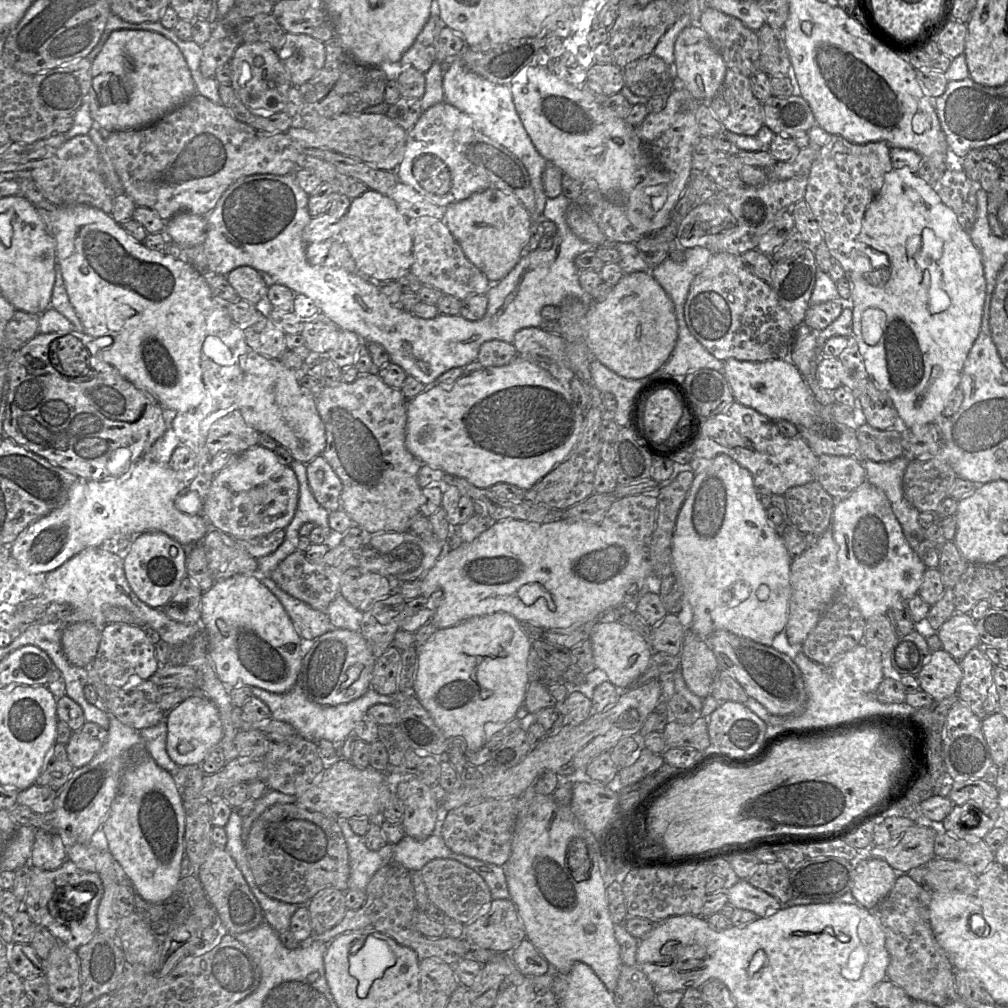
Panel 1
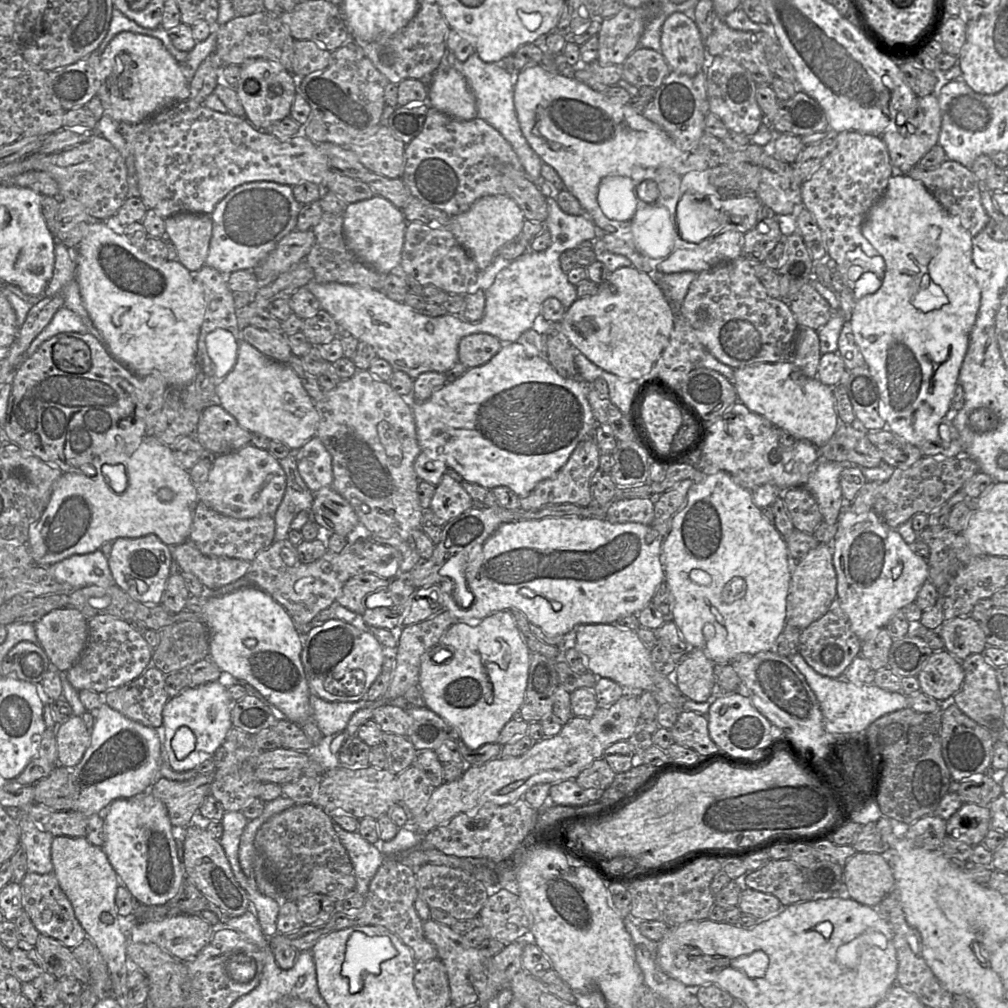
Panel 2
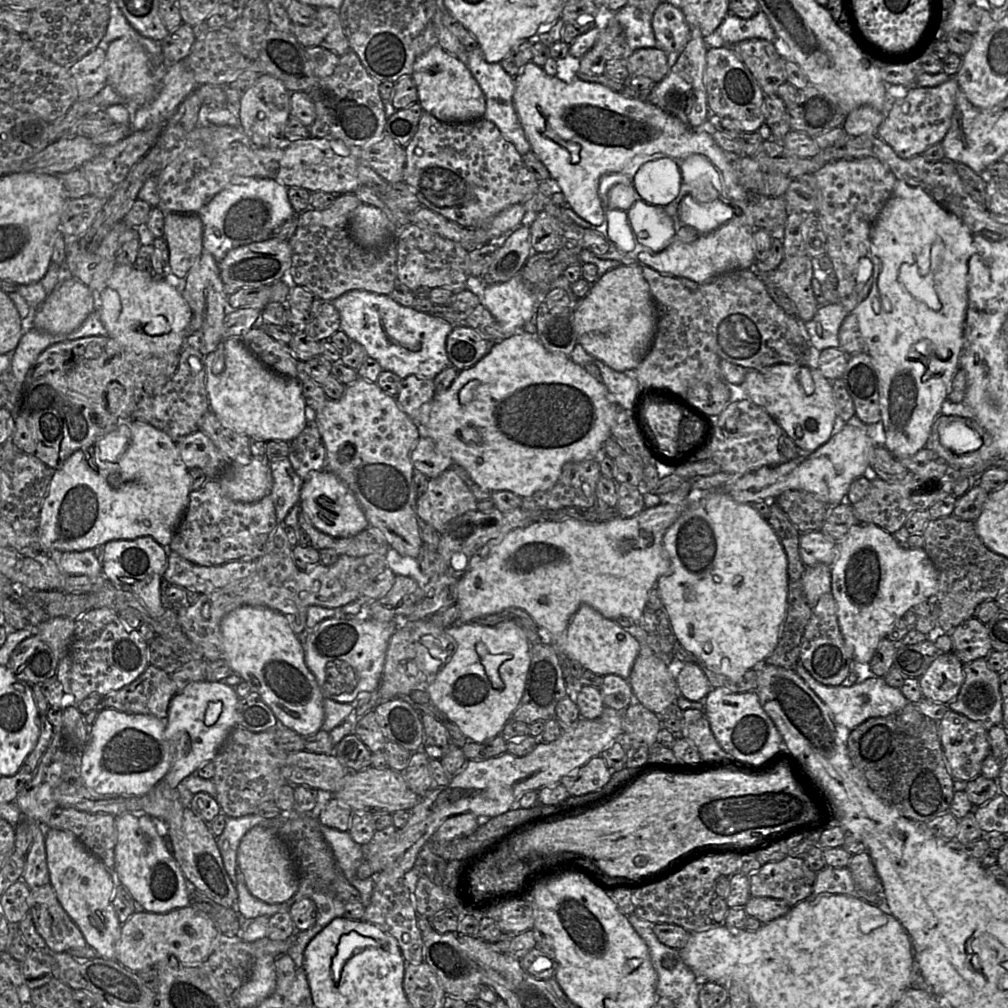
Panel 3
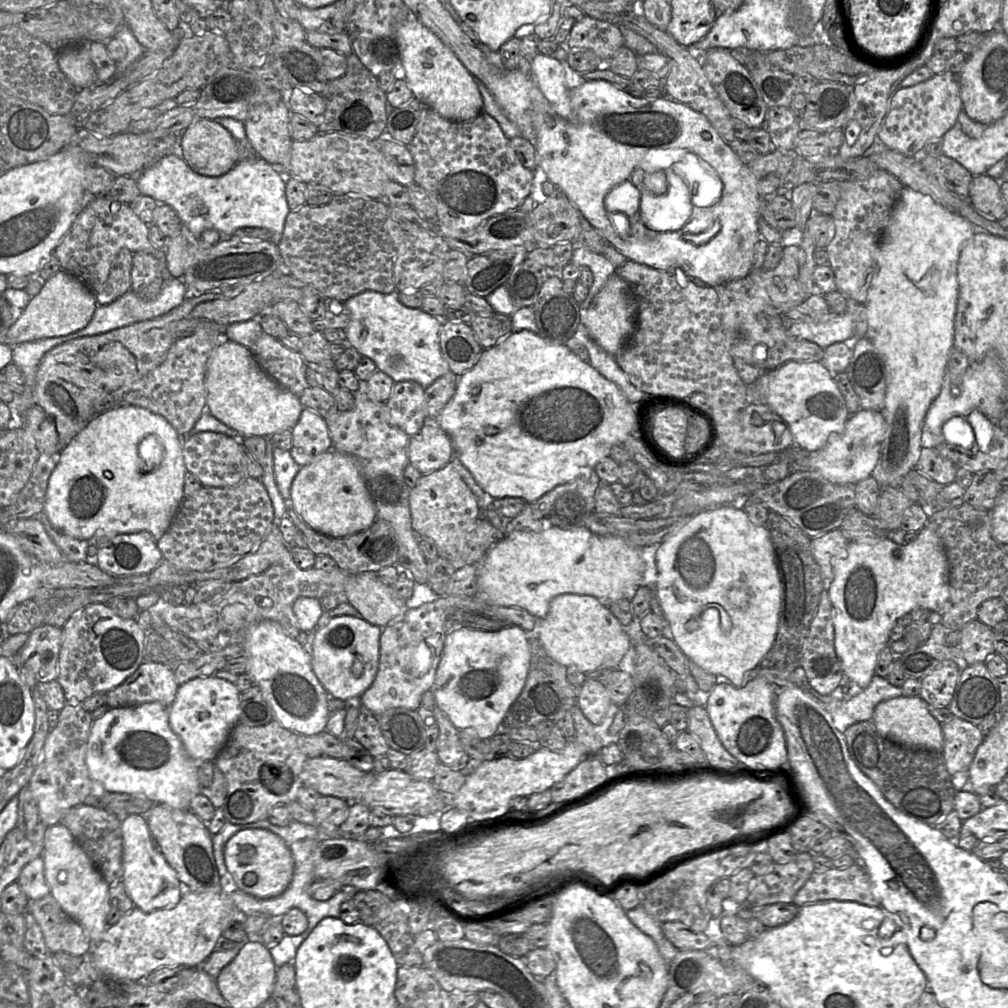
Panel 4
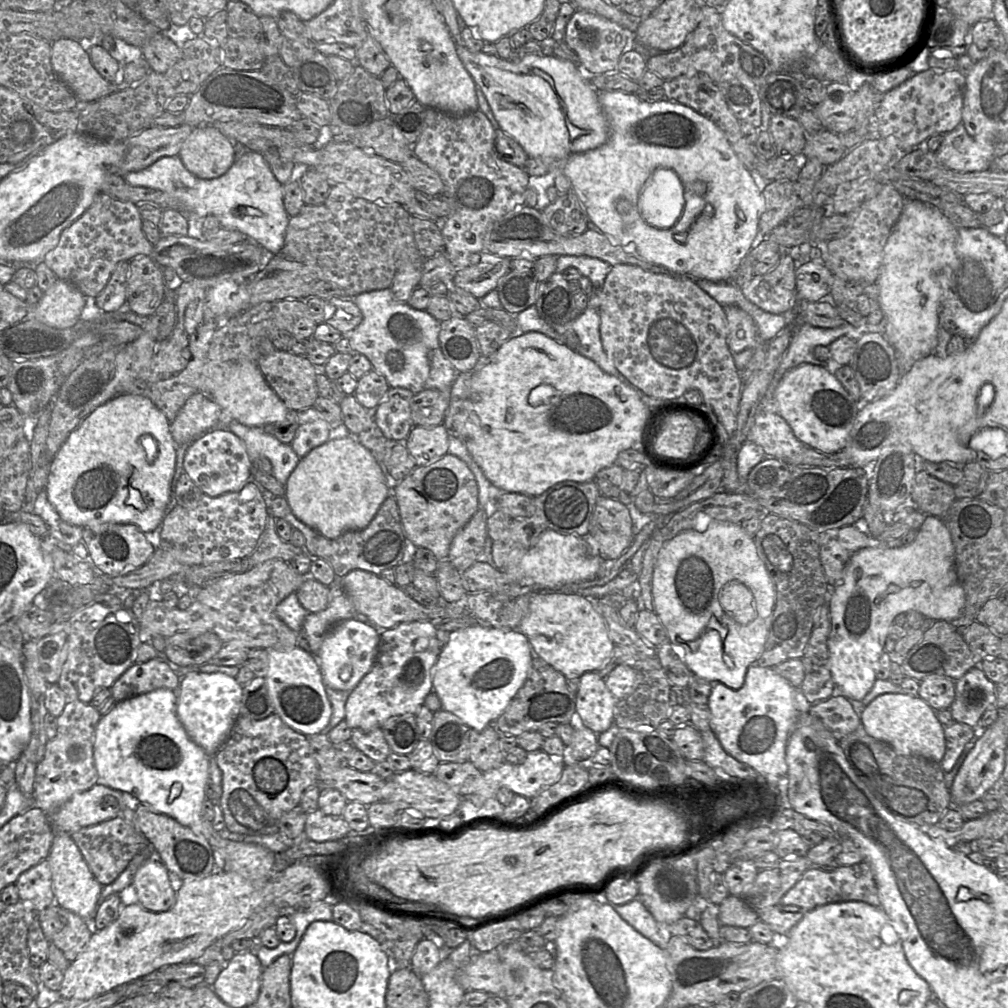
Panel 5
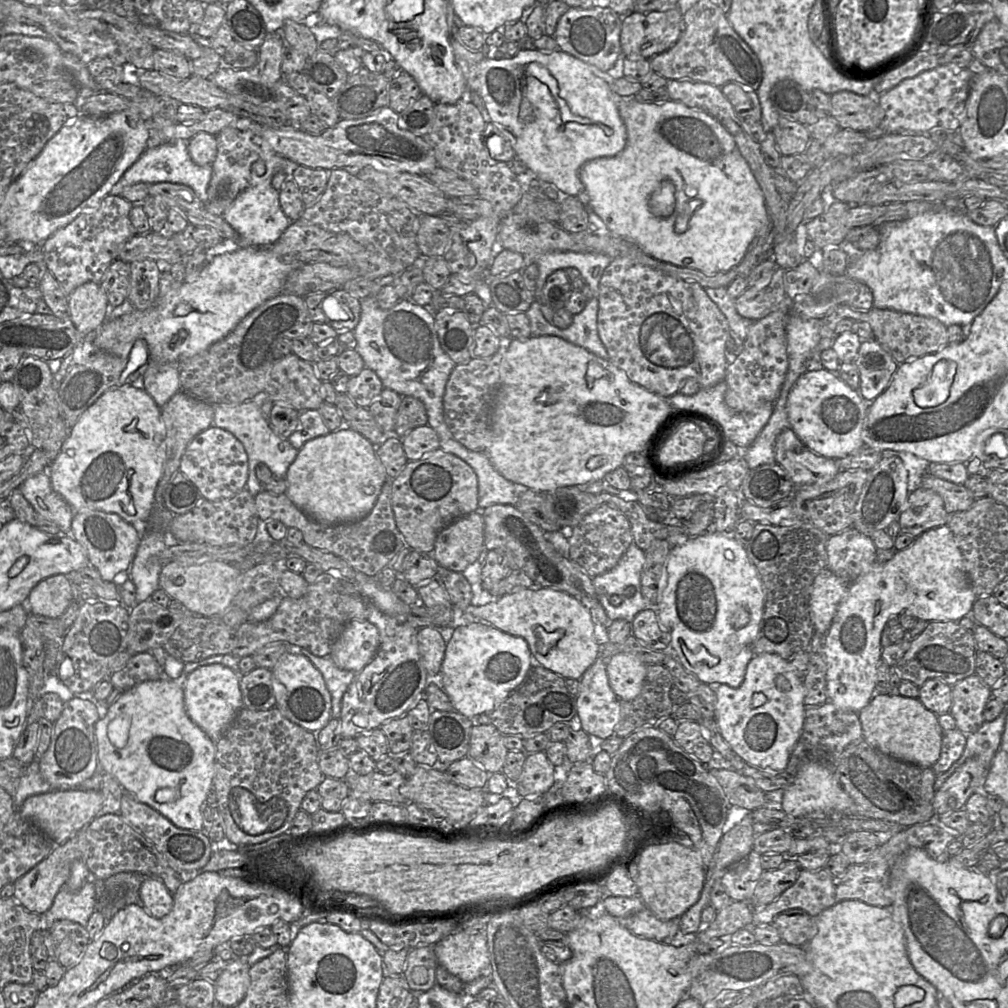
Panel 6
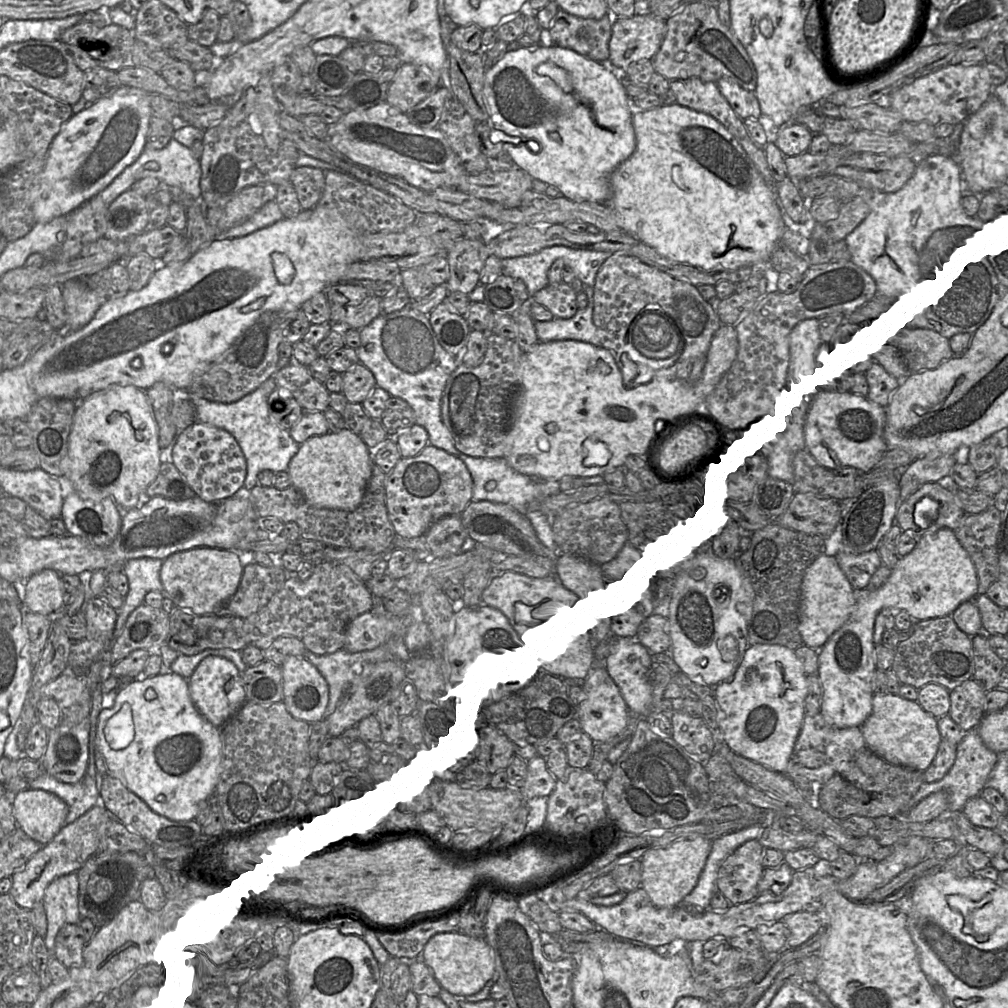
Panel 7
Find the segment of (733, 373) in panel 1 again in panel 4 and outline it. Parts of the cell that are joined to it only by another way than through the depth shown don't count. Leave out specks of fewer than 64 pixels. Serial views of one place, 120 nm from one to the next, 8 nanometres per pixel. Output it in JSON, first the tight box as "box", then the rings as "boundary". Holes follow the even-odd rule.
{"box":[766,361,850,453],"boundary":[[[788,361],[766,373],[766,404],[788,424],[798,447],[809,453],[815,452],[832,436],[843,432],[850,414],[834,378],[821,362]]]}

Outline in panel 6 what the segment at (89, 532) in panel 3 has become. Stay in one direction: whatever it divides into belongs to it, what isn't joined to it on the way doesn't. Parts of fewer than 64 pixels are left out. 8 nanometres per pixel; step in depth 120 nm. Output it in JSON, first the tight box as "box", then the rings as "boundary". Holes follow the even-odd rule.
{"box":[47,384,165,537],"boundary":[[[124,384],[103,393],[79,417],[47,472],[55,492],[67,501],[74,512],[99,510],[114,513],[133,525],[143,537],[155,509],[155,490],[163,474],[165,458],[165,426],[161,408],[140,384]]]}

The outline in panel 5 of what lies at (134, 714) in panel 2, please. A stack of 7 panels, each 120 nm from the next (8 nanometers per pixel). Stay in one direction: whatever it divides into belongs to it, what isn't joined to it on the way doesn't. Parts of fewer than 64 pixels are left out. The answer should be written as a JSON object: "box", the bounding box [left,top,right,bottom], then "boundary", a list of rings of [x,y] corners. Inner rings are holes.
{"box":[110,658,180,702],"boundary":[[[160,658],[134,663],[110,687],[111,696],[120,702],[159,688],[177,693],[180,679]]]}

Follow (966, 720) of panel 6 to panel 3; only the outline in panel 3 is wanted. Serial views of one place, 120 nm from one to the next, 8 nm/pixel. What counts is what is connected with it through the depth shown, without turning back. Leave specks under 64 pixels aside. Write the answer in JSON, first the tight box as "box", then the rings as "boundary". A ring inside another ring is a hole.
{"box":[949,659,1003,730],"boundary":[[[987,659],[963,665],[965,679],[949,709],[980,723],[986,730],[1001,725],[1003,718],[999,673],[990,669]]]}

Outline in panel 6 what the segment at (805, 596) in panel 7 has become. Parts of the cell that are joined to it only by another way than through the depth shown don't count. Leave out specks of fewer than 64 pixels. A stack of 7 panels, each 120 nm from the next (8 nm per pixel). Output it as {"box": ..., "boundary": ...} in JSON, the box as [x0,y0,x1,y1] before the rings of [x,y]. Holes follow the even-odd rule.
{"box":[809,567,849,633],"boundary":[[[827,567],[817,575],[812,585],[809,602],[810,617],[815,633],[828,632],[849,585]]]}

